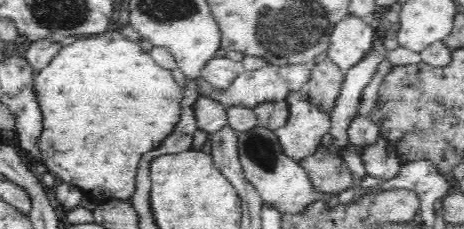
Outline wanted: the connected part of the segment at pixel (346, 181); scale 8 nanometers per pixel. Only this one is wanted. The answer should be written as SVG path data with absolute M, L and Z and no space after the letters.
M317 144L311 154L299 158L298 164L308 173L308 183L310 183L312 191L318 195L339 193L339 191L349 188L352 183L349 170L342 159L335 157L332 150L323 144Z

